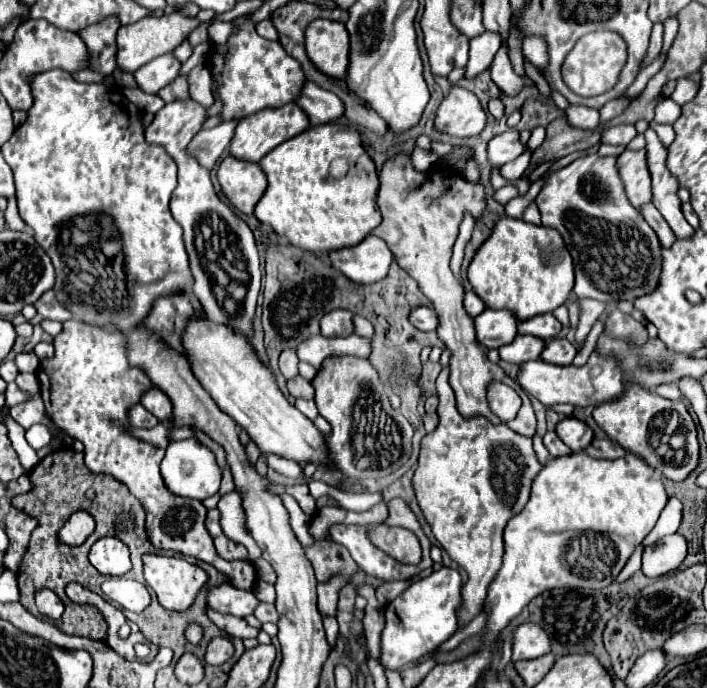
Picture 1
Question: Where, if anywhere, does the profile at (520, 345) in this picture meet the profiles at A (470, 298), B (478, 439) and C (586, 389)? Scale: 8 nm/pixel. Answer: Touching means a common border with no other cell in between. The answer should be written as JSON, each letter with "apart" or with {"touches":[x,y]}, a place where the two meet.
{"A":"apart","B":"apart","C":{"touches":[529,360]}}

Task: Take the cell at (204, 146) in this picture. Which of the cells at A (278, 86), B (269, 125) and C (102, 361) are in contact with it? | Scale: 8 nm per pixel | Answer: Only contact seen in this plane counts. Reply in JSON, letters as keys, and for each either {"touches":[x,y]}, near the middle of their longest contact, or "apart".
{"A":{"touches":[229,120]},"B":{"touches":[231,136]},"C":"apart"}

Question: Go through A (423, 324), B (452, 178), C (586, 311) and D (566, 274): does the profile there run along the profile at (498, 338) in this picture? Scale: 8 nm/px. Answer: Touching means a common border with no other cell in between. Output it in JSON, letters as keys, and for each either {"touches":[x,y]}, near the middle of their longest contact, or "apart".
{"A":"apart","B":{"touches":[476,337]},"C":"apart","D":{"touches":[504,309]}}

